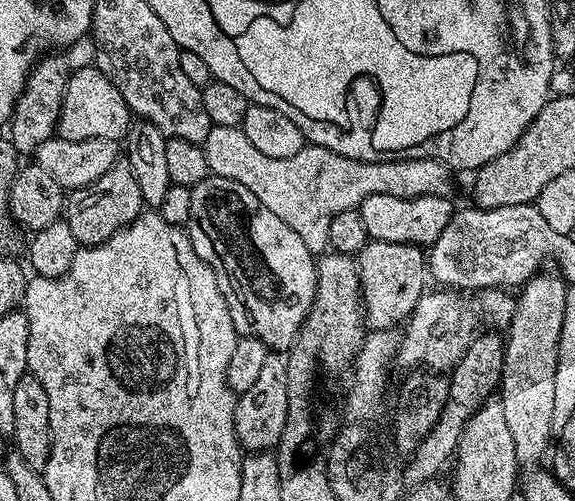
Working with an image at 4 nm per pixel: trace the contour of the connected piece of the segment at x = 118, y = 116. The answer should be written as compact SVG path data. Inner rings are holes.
M94 64L71 71L61 104L58 137L65 140L113 140L119 142L126 139L127 130L132 121L131 109L125 104L121 92L117 92L114 84Z

